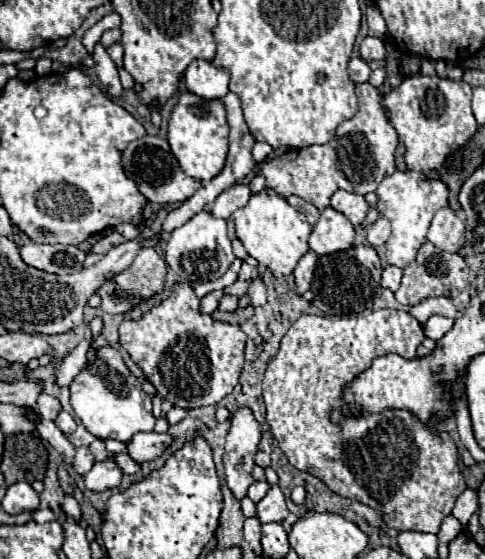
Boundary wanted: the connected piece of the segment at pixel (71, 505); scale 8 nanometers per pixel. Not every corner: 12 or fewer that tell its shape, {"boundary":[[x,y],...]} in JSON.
{"boundary":[[66,494],[62,508],[74,520],[80,520],[80,504]]}

